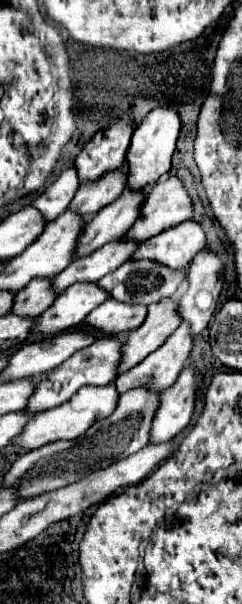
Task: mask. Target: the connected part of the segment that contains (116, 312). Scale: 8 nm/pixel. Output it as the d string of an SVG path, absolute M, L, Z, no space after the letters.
M105 300L85 318L85 324L89 328L103 332L105 336L113 336L139 328L145 322L145 316L145 306L125 306L123 302Z

